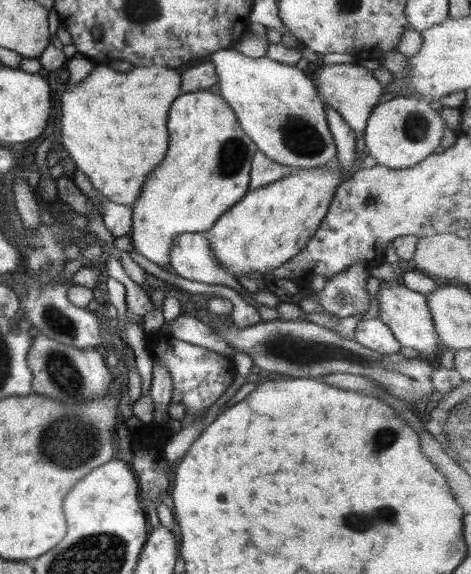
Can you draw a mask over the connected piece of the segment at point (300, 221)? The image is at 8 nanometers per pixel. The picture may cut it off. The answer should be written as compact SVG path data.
M336 160L332 161L330 165L312 169L292 168L290 176L256 190L250 189L234 206L219 216L212 228L204 231L203 235L207 237L213 255L224 270L231 272L236 277L251 272L267 275L271 270L280 268L305 248L307 242L317 233L336 189L343 181L342 172Z

